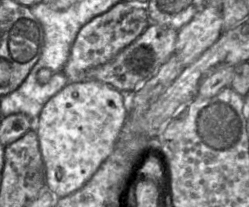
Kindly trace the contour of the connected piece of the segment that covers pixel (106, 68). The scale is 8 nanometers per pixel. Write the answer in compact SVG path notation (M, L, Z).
M151 22L134 42L107 63L86 70L83 73L83 78L105 83L126 95L131 95L151 79L174 54L177 34L178 30Z

